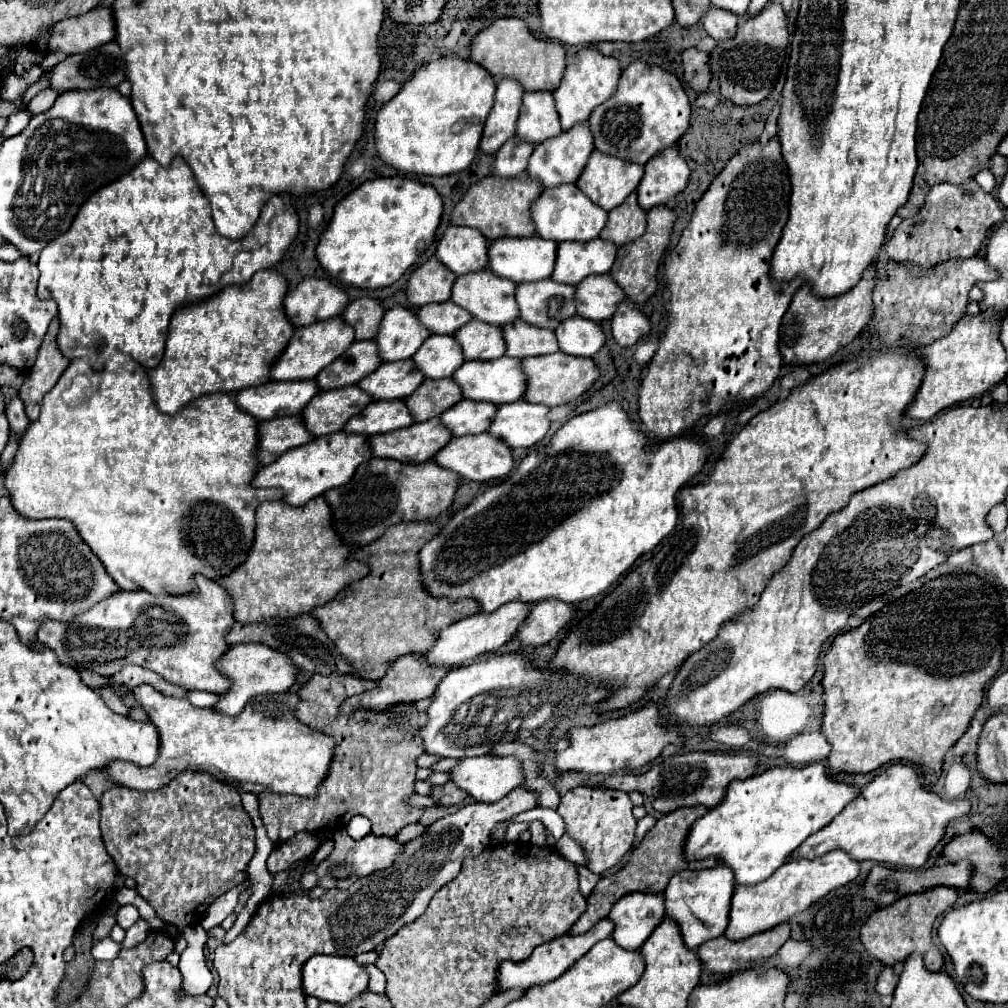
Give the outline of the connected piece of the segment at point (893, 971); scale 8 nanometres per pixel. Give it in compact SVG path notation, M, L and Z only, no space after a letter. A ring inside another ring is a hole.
M902 963L894 965L894 967L886 967L880 975L878 975L878 981L876 981L876 991L880 995L892 995L896 983L898 983L898 977L902 973Z

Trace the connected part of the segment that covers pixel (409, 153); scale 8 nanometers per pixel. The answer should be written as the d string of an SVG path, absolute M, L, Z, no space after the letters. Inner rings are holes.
M446 55L422 65L376 113L378 157L396 171L412 175L442 177L464 171L476 157L494 91L494 77L470 59Z

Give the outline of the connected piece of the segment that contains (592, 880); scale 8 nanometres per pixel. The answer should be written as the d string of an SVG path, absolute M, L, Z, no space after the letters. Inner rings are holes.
M578 865L578 879L580 879L580 893L586 897L586 895L590 895L592 887L598 883L600 875L594 875L584 865Z

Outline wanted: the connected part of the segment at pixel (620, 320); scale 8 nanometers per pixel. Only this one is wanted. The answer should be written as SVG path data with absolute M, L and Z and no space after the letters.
M620 303L612 317L612 335L618 345L632 347L642 335L650 331L648 319L628 303Z

